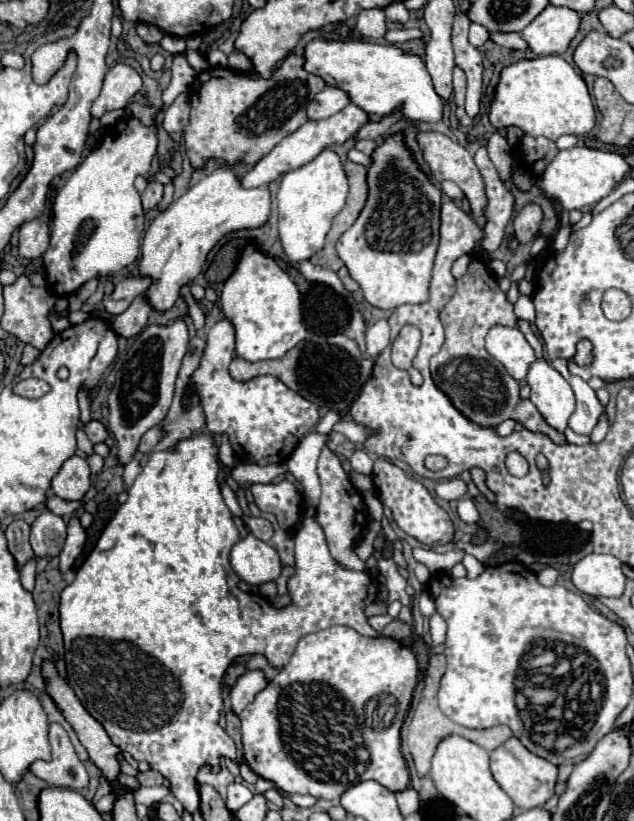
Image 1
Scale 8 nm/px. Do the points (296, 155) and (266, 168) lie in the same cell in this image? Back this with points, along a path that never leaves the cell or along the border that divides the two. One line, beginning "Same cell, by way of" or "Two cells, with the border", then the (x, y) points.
Same cell, by way of (281, 158)

